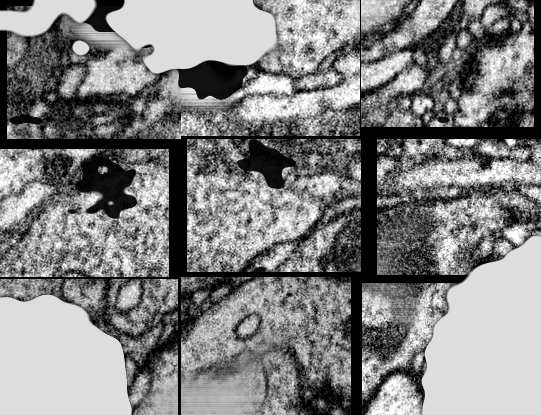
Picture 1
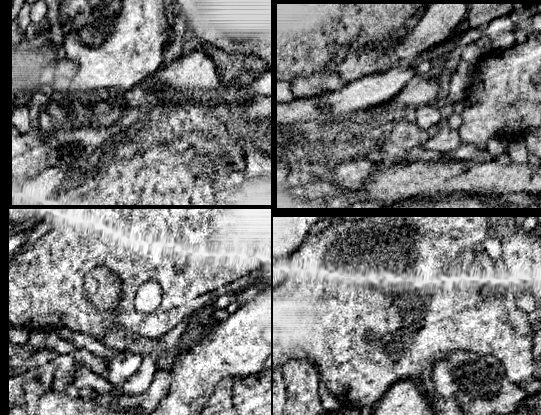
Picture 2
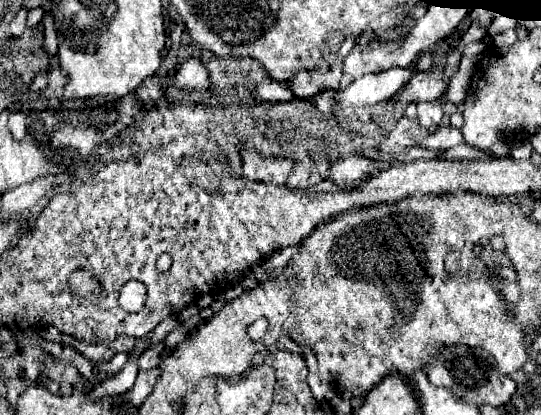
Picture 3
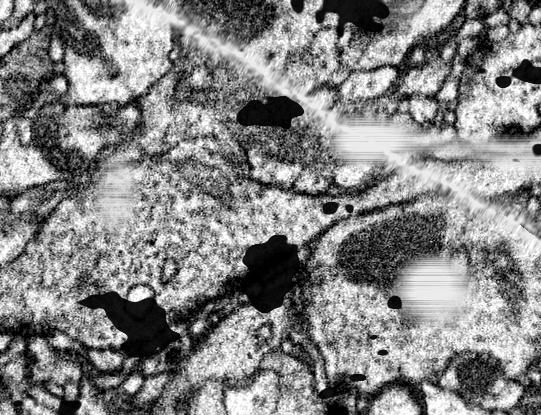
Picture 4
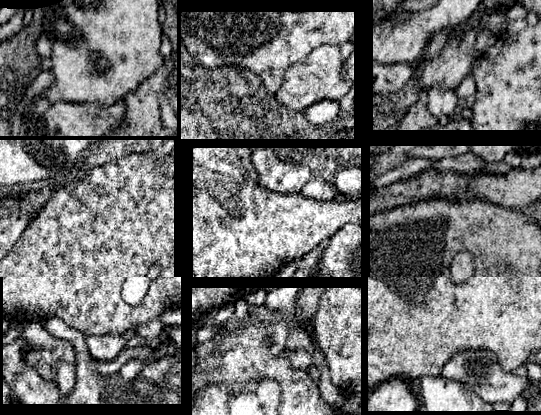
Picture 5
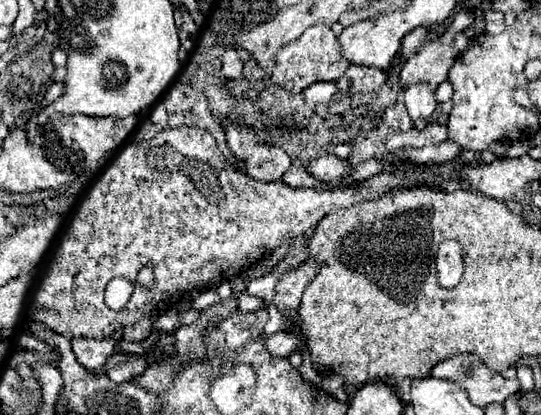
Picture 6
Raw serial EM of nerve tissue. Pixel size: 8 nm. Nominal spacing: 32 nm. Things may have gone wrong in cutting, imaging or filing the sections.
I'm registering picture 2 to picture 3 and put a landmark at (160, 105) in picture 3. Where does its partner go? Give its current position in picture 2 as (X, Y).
(164, 100)

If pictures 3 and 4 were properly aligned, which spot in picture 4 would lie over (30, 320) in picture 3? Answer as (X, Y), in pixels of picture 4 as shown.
(37, 324)

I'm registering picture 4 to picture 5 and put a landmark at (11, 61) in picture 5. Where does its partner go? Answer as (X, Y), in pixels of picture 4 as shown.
(22, 67)

